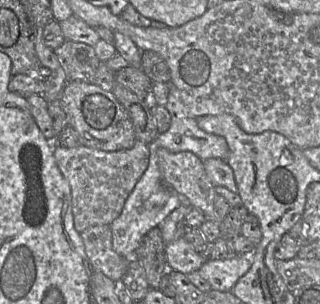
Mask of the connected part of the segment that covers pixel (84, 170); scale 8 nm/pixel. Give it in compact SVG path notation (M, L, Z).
M136 140L131 148L103 151L85 145L67 148L53 144L55 161L71 187L75 229L81 233L96 225L110 225L122 212L124 204L149 164L149 147Z

